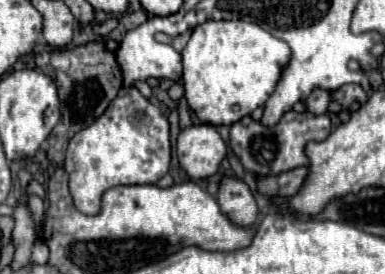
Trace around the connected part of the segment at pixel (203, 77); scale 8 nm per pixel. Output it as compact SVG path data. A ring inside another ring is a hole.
M205 21L193 29L183 57L183 87L201 123L233 125L251 115L273 93L291 49L281 39L247 21Z

